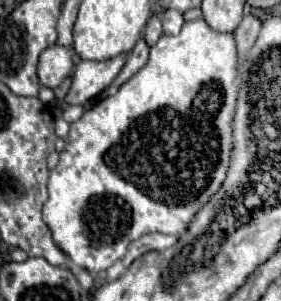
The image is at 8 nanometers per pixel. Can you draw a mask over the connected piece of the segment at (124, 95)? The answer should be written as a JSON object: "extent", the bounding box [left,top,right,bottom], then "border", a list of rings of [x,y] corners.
{"extent":[42,18,240,272],"border":[[[204,18],[184,22],[182,32],[176,36],[162,36],[156,46],[150,48],[148,64],[134,74],[128,82],[120,86],[120,90],[114,96],[104,98],[94,108],[86,110],[80,120],[70,124],[70,134],[66,138],[66,148],[60,152],[58,166],[50,172],[48,180],[48,202],[42,208],[42,218],[46,226],[52,232],[54,242],[60,246],[60,250],[80,268],[86,268],[88,272],[104,272],[108,270],[116,260],[120,260],[128,248],[130,242],[138,240],[144,234],[160,232],[160,234],[172,234],[180,236],[186,232],[190,220],[194,214],[210,200],[210,196],[222,186],[230,158],[232,158],[232,118],[236,110],[236,98],[240,88],[240,72],[238,72],[238,52],[236,52],[236,40],[234,34],[228,32],[216,32],[208,28]]]}

